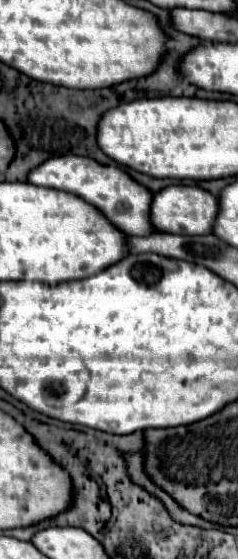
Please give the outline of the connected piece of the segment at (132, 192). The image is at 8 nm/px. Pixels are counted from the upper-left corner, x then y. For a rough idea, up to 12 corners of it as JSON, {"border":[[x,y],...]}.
{"border":[[51,158],[37,186],[81,196],[129,236],[149,236],[153,194],[117,166]]}

